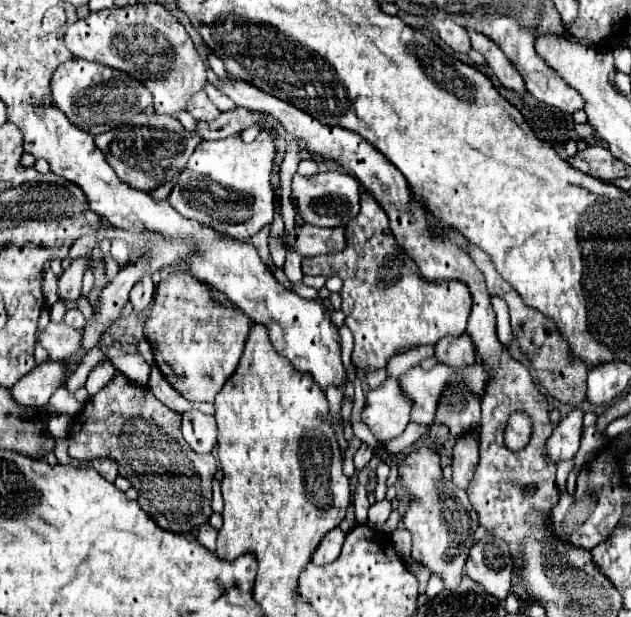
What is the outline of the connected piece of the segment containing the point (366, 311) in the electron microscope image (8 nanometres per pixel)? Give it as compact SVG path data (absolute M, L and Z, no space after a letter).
M364 194L364 198L360 200L358 216L352 218L352 222L348 222L346 226L346 240L348 240L346 250L326 254L326 256L304 258L302 270L304 274L310 274L310 276L338 274L344 280L344 288L340 296L344 302L346 326L354 334L352 363L359 379L365 379L368 374L384 368L396 352L404 352L404 350L424 346L424 344L436 344L442 336L460 336L466 330L466 320L470 316L470 304L472 304L468 286L456 280L448 280L448 284L428 282L416 270L416 264L408 258L408 254L400 250L400 246L396 244L396 238L390 230L388 216L372 196Z

